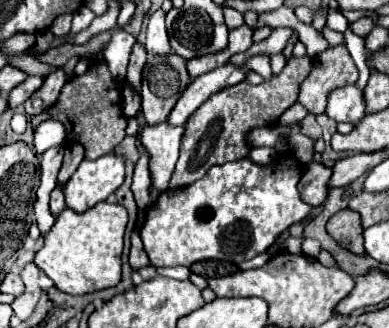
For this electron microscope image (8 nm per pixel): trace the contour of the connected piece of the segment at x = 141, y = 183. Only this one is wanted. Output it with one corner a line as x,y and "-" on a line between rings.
138,140
138,150
140,150
140,160
134,168
134,178
132,178
132,194
136,198
138,210
146,210
152,204
150,198
150,172
148,172
148,154
142,148
140,140

